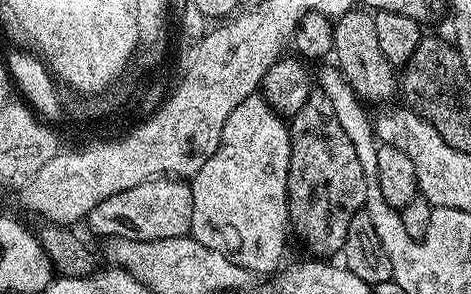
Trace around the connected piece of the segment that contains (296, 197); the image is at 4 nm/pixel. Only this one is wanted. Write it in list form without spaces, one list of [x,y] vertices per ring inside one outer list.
[[[315,89],[299,112],[289,119],[291,156],[287,174],[287,217],[299,239],[315,257],[335,257],[345,245],[345,229],[367,202],[367,178],[357,161],[353,141],[341,129],[325,93]]]

